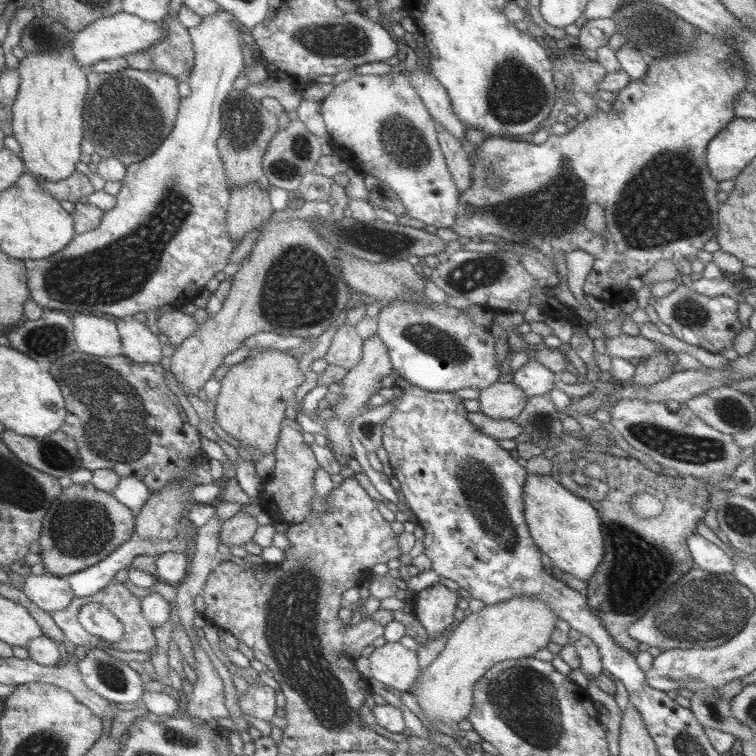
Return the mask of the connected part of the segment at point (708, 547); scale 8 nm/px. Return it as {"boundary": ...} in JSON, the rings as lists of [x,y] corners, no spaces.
{"boundary":[[[695,534],[687,538],[687,548],[695,568],[712,574],[733,574],[732,556],[727,550]]]}

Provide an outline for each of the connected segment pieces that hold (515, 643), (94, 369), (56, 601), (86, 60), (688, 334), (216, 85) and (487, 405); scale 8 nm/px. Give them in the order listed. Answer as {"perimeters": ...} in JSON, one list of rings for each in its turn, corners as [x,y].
{"perimeters":[[[[515,597],[465,616],[453,626],[444,650],[427,666],[422,668],[414,697],[420,710],[430,723],[455,726],[472,711],[474,685],[489,668],[505,660],[533,656],[537,650],[546,648],[556,628],[556,613],[544,601],[536,597]]],[[[75,351],[72,354],[62,356],[58,360],[54,360],[50,365],[49,371],[52,373],[52,376],[55,377],[56,382],[60,385],[60,390],[65,397],[65,409],[66,416],[62,426],[59,428],[62,432],[66,433],[66,436],[71,437],[75,441],[77,446],[77,451],[80,457],[80,464],[82,468],[86,470],[95,471],[100,469],[113,470],[116,474],[119,474],[122,477],[133,476],[138,480],[144,482],[144,484],[149,488],[150,494],[153,492],[159,491],[164,485],[171,483],[171,480],[174,477],[182,477],[185,479],[188,477],[191,480],[191,483],[196,483],[195,478],[189,476],[189,464],[198,459],[196,456],[199,454],[201,436],[196,427],[193,427],[188,423],[186,413],[176,395],[170,391],[170,388],[164,382],[164,372],[160,364],[138,364],[134,361],[130,361],[126,356],[114,356],[114,357],[100,357],[100,356],[90,356],[88,354],[83,354],[82,352]]],[[[29,575],[24,578],[21,592],[46,614],[63,610],[75,598],[68,583],[69,576]]],[[[122,11],[110,17],[100,17],[98,20],[91,22],[86,28],[75,33],[70,45],[76,63],[87,74],[90,71],[90,67],[100,61],[122,58],[148,48],[151,44],[157,43],[164,33],[163,20],[148,22],[147,20],[142,20],[139,16]]],[[[678,282],[678,288],[664,297],[656,298],[654,308],[660,321],[670,326],[678,340],[684,340],[690,346],[700,346],[712,354],[722,354],[727,348],[733,348],[736,333],[744,329],[739,321],[737,303],[737,299],[729,296],[698,294],[688,285]]],[[[225,10],[212,16],[204,16],[200,25],[188,28],[189,35],[195,52],[194,65],[187,78],[187,84],[190,87],[190,95],[181,98],[181,104],[175,119],[173,130],[168,137],[160,144],[160,147],[151,156],[141,160],[139,163],[127,165],[127,174],[120,180],[123,184],[120,192],[114,196],[114,206],[112,209],[104,212],[100,225],[88,232],[75,235],[75,237],[60,252],[55,252],[52,256],[42,260],[25,260],[25,273],[27,287],[29,288],[30,299],[43,309],[53,311],[70,312],[70,314],[88,314],[92,316],[107,317],[114,320],[123,319],[124,317],[132,317],[137,312],[147,312],[148,310],[158,308],[159,306],[170,305],[174,300],[190,300],[193,302],[195,297],[205,289],[206,283],[212,280],[214,274],[223,271],[228,266],[230,254],[236,250],[237,244],[231,239],[226,231],[226,214],[230,204],[230,189],[225,175],[224,164],[222,158],[218,154],[216,143],[220,139],[222,133],[222,112],[224,103],[228,94],[233,90],[235,80],[245,69],[244,55],[242,55],[242,33],[230,22],[234,16]]],[[[511,382],[494,384],[480,389],[477,401],[480,412],[494,420],[510,420],[516,418],[526,406],[528,396]]]]}

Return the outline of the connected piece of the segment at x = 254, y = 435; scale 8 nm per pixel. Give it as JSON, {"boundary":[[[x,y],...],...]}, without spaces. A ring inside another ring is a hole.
{"boundary":[[[250,349],[251,353],[248,356],[248,358],[242,362],[240,365],[234,365],[233,367],[230,367],[227,375],[225,375],[221,379],[221,389],[220,393],[218,394],[218,398],[216,399],[215,404],[215,422],[218,423],[225,431],[228,437],[233,438],[234,440],[237,440],[243,448],[255,448],[259,452],[259,454],[262,454],[262,456],[266,456],[268,454],[273,454],[275,451],[277,442],[279,441],[281,426],[283,423],[283,420],[285,419],[284,410],[288,408],[288,406],[291,404],[293,398],[295,397],[297,388],[304,382],[305,379],[305,373],[300,370],[299,366],[299,358],[289,356],[284,351],[278,351],[275,349]]]}

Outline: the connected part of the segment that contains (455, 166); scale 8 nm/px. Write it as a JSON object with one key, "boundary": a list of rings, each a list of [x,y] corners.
{"boundary":[[[437,125],[437,130],[438,143],[452,180],[462,192],[473,184],[473,164],[468,160],[468,152],[450,132],[446,132],[442,125]]]}

